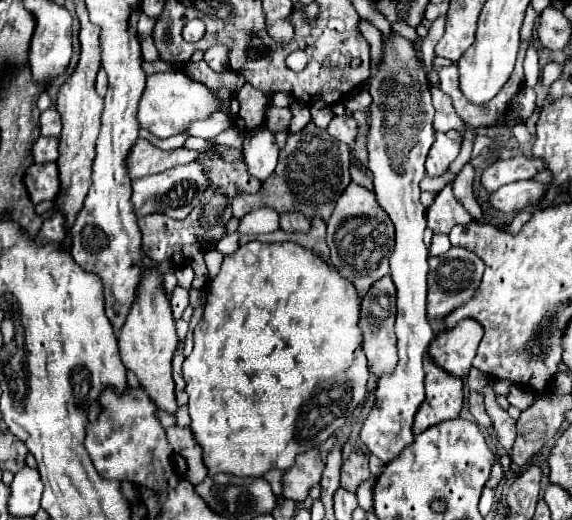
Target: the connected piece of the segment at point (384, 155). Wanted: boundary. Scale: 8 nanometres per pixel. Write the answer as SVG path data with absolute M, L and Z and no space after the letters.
M391 31L389 37L383 37L383 59L379 63L379 71L369 79L369 93L373 97L369 107L369 129L367 129L367 157L369 157L369 171L373 173L373 191L377 195L379 205L387 211L389 219L395 225L395 249L391 255L391 277L397 287L397 321L395 321L395 333L397 333L397 365L393 373L383 375L375 389L375 403L371 407L371 413L367 415L359 437L363 445L371 451L371 455L379 457L383 463L393 461L407 445L413 443L413 417L417 409L421 407L425 399L423 389L423 359L427 353L427 347L435 339L435 333L427 321L425 315L425 297L427 297L427 247L423 245L423 231L427 227L425 221L425 207L419 201L419 181L425 177L425 159L427 153L435 141L435 129L433 129L433 103L431 103L431 91L429 91L429 79L423 69L423 63L417 59L417 51L413 41L405 39L403 35Z

